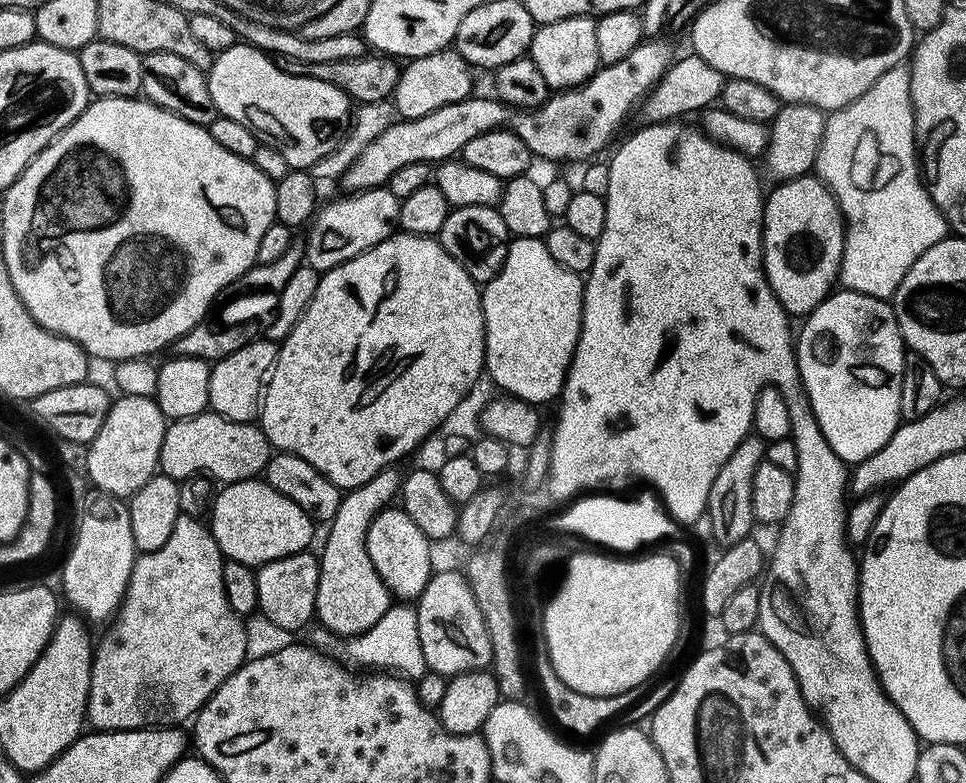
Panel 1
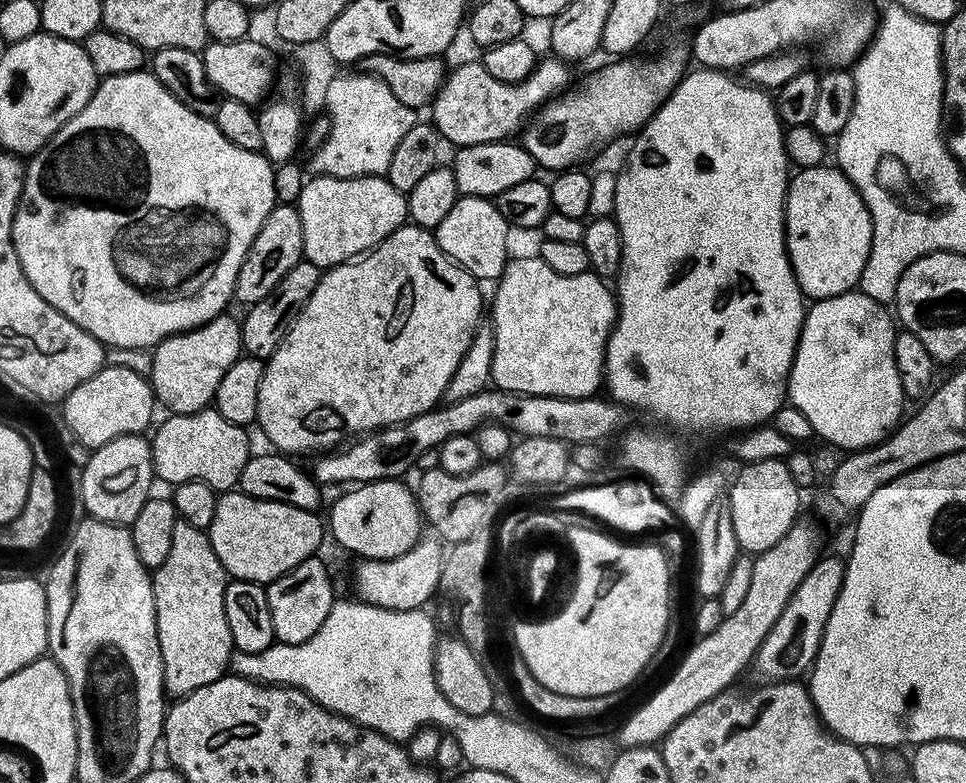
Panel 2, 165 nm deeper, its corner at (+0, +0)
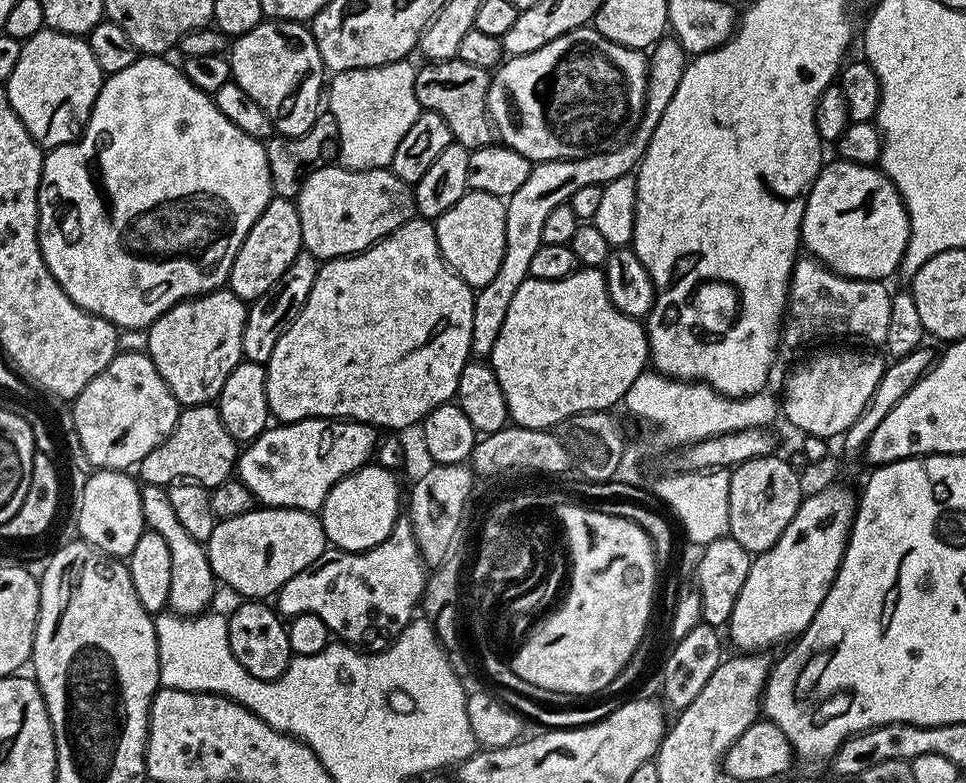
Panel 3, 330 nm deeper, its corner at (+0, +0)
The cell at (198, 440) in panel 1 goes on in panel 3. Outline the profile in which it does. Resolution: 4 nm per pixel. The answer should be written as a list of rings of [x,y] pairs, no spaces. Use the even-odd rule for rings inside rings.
[[[193,404],[185,407],[176,420],[174,430],[142,458],[138,476],[144,484],[167,486],[177,482],[202,484],[211,490],[226,482],[238,464],[238,442],[226,430],[219,407]]]

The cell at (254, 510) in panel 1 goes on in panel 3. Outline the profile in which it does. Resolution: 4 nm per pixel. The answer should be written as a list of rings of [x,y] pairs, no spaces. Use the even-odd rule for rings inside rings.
[[[256,506],[246,514],[217,520],[206,547],[212,573],[223,587],[233,588],[240,598],[272,598],[294,574],[324,555],[326,537],[317,513]]]

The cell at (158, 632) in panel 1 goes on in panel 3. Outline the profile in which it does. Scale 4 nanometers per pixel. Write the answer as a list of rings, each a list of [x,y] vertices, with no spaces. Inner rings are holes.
[[[144,484],[140,490],[142,498],[142,508],[144,510],[145,521],[150,522],[151,531],[162,534],[166,538],[166,544],[170,546],[170,598],[168,599],[168,608],[181,616],[199,616],[201,612],[209,607],[212,595],[218,589],[218,578],[212,573],[212,567],[208,561],[207,547],[201,541],[195,540],[186,532],[182,522],[178,520],[178,514],[174,512],[174,506],[170,504],[167,487],[158,484]]]

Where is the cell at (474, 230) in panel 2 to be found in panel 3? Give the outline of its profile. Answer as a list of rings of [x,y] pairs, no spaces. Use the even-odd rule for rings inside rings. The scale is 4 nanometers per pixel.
[[[468,190],[460,201],[434,220],[440,254],[452,271],[457,272],[473,290],[479,290],[498,274],[506,250],[505,201],[494,194]]]

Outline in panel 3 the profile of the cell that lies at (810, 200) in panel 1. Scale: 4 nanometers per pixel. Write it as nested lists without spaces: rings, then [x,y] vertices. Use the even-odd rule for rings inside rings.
[[[839,158],[833,159],[833,164],[825,163],[821,167],[820,173],[816,176],[816,180],[812,183],[811,190],[808,191],[808,201],[806,202],[806,210],[802,214],[802,226],[800,227],[800,239],[803,247],[807,249],[811,255],[815,256],[821,264],[831,268],[833,272],[837,272],[840,276],[849,276],[855,280],[879,280],[887,281],[887,276],[896,276],[904,251],[908,245],[910,238],[910,222],[908,221],[908,211],[902,202],[900,192],[888,181],[887,176],[880,171],[879,167],[871,164],[855,164],[849,160]]]

